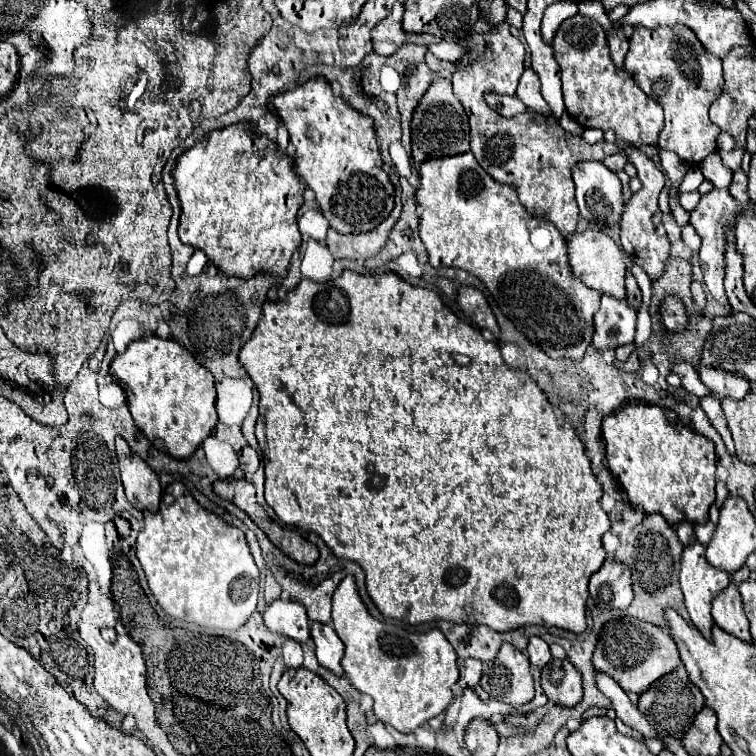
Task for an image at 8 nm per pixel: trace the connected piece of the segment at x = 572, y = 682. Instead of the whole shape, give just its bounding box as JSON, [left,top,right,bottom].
[541,660,583,708]

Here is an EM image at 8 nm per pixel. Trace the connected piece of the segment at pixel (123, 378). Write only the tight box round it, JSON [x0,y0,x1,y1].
[109,336,217,460]

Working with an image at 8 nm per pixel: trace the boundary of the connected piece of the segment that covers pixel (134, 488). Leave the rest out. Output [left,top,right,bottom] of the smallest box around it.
[115,438,161,512]

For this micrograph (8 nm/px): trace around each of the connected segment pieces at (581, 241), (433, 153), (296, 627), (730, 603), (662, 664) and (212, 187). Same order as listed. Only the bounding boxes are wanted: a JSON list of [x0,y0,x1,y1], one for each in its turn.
[[567,230,625,298],[411,76,469,166],[263,598,309,644],[711,582,753,644],[593,618,681,694],[173,124,303,278]]

